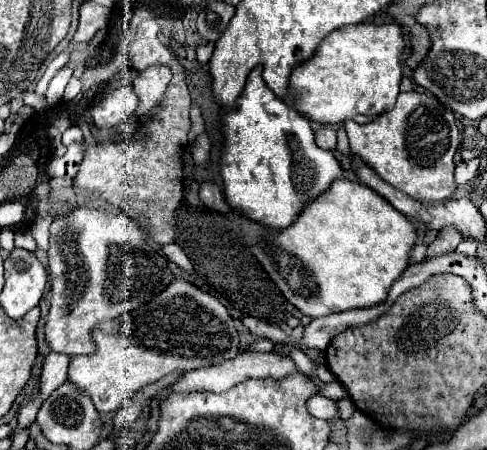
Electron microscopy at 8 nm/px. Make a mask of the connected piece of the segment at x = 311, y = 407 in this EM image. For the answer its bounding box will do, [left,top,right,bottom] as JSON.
[306,395,338,419]

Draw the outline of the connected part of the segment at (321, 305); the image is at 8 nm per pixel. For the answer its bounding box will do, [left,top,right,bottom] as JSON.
[200,179,416,317]

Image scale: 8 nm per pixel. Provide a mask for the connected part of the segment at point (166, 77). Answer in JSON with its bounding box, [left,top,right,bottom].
[134,65,172,117]

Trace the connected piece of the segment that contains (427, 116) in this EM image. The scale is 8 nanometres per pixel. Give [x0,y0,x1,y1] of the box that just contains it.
[344,93,460,203]

